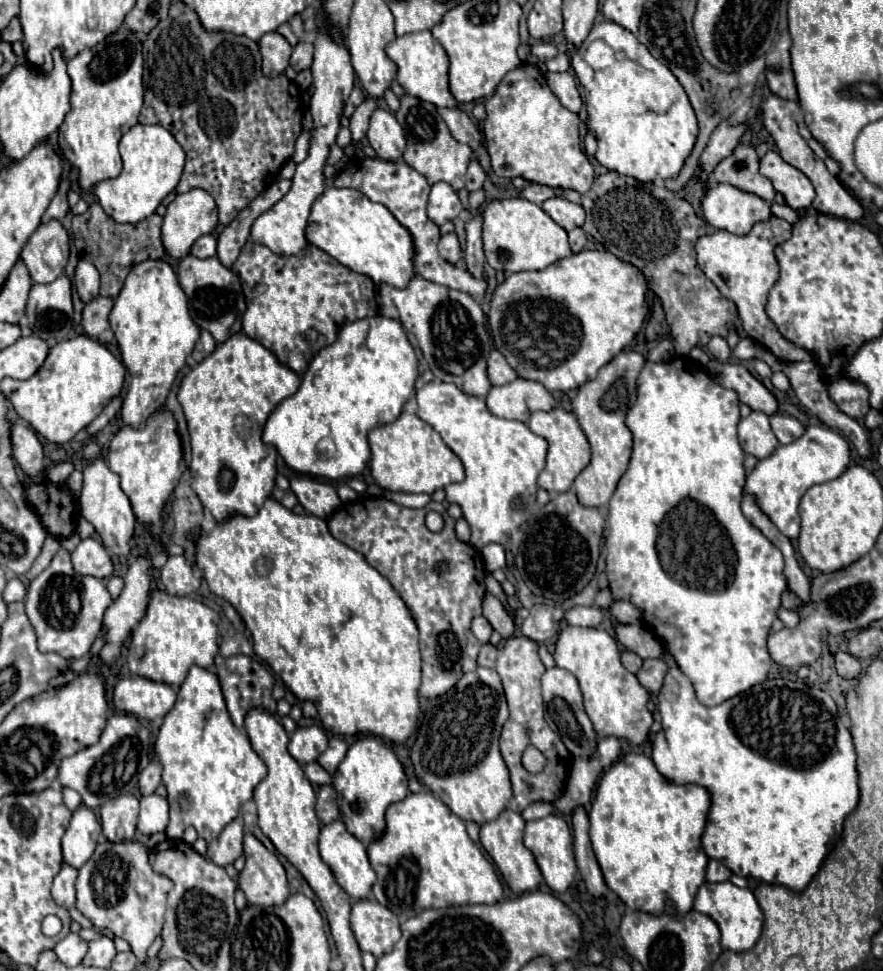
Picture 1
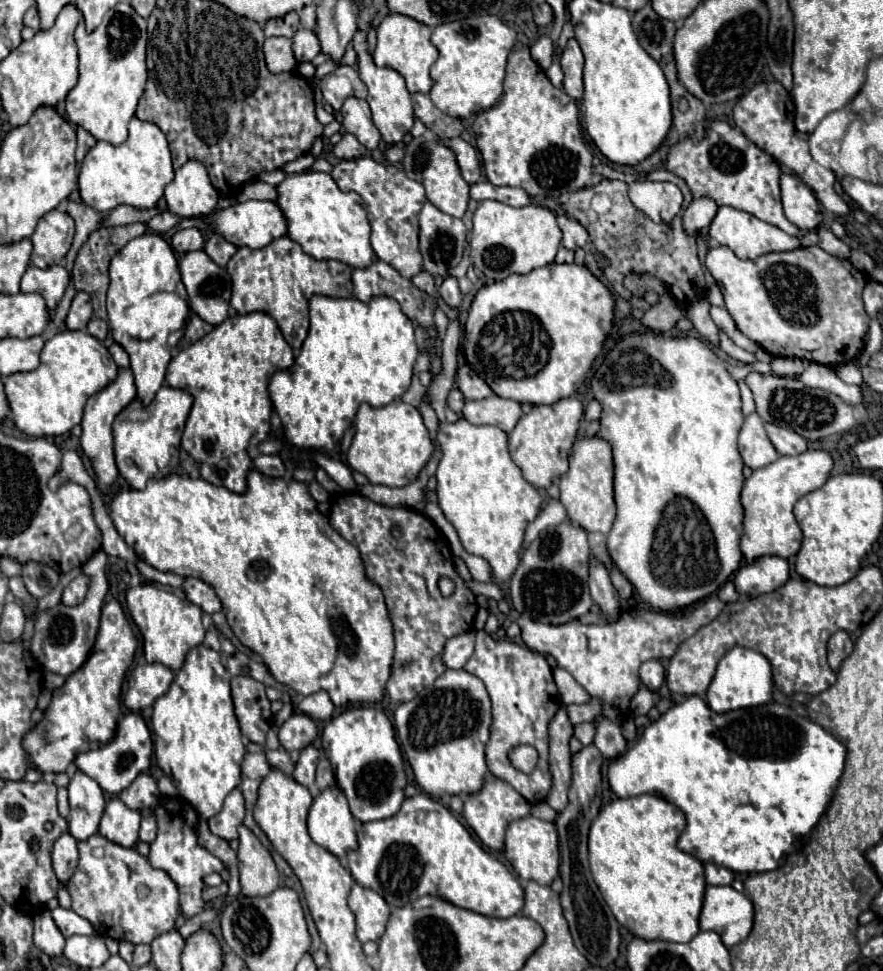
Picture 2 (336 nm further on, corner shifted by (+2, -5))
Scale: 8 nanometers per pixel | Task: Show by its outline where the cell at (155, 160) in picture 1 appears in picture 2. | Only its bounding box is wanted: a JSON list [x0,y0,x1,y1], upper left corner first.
[79,116,173,212]

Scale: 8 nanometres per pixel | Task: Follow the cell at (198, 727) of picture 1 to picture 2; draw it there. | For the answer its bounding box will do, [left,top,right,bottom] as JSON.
[151,644,245,818]

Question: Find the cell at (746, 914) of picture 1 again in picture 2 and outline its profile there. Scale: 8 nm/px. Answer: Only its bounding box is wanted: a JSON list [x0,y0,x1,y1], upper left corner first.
[701,886,753,948]

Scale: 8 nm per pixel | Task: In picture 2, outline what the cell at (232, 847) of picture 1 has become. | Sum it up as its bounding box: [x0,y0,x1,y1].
[209,788,245,840]

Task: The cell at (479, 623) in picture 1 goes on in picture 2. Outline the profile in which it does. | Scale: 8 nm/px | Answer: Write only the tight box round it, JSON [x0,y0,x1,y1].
[443,630,475,668]

